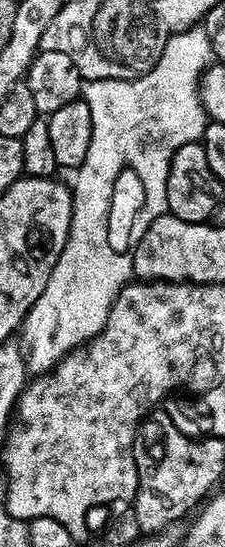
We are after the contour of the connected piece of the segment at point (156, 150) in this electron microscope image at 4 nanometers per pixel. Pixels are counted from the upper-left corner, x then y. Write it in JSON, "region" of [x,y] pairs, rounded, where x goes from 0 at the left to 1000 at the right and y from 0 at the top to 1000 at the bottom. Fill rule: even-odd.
{"region":[[[849,55],[760,66],[707,117],[644,132],[622,144],[391,144],[364,154],[360,179],[396,192],[396,207],[413,214],[413,243],[396,258],[396,280],[378,280],[378,294],[329,314],[324,384],[298,446],[182,543],[164,543],[102,583],[93,634],[111,644],[124,680],[227,678],[307,644],[338,642],[444,612],[493,561],[529,543],[529,532],[587,508],[591,477],[569,479],[547,473],[547,466],[564,466],[564,452],[604,444],[600,437],[627,441],[618,430],[644,433],[649,422],[636,415],[582,415],[582,422],[600,422],[582,437],[493,437],[493,430],[476,430],[476,378],[493,378],[493,327],[511,327],[511,313],[529,313],[547,298],[600,298],[600,313],[618,313],[618,320],[636,320],[636,335],[653,335],[653,386],[747,391],[742,369],[724,366],[724,356],[707,356],[707,349],[724,349],[724,320],[751,324],[769,280],[787,280],[804,265],[889,260],[929,223],[929,218],[867,221],[867,181],[889,174],[893,139],[867,130],[862,79],[867,64]],[[493,444],[547,444],[547,452],[529,452],[529,466],[493,459]]]}

